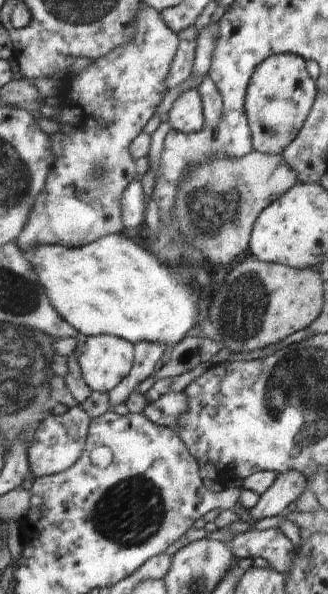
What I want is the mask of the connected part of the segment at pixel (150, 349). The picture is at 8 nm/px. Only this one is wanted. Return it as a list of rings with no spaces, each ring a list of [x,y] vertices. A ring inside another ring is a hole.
[[[138,342],[134,344],[133,366],[122,381],[109,391],[110,406],[124,403],[128,394],[136,391],[138,384],[154,372],[155,363],[164,355],[166,344]]]

